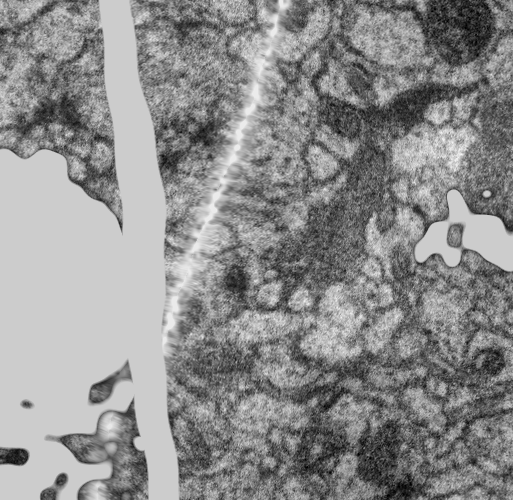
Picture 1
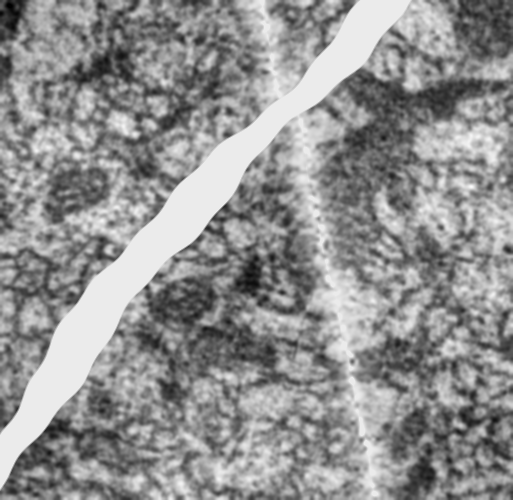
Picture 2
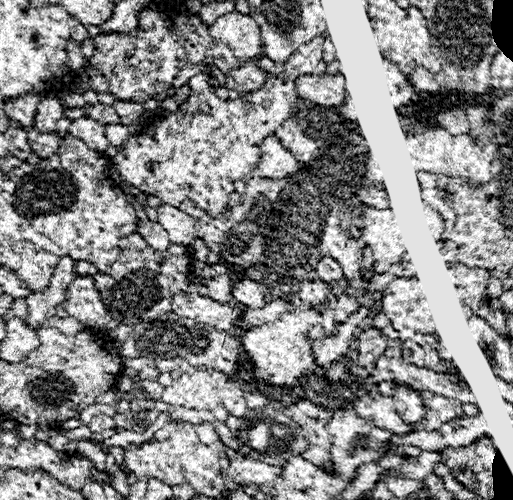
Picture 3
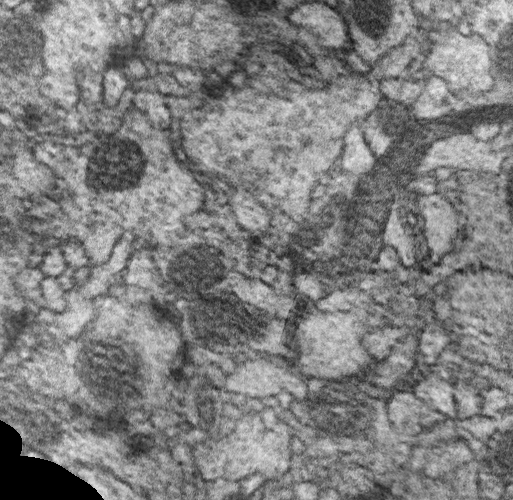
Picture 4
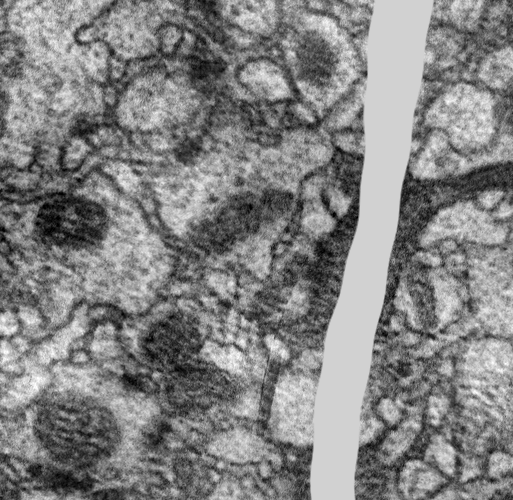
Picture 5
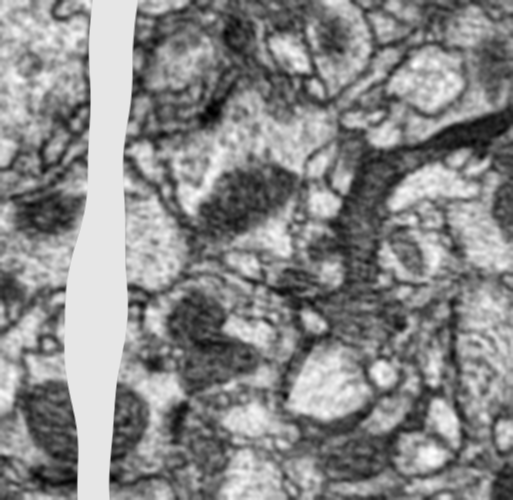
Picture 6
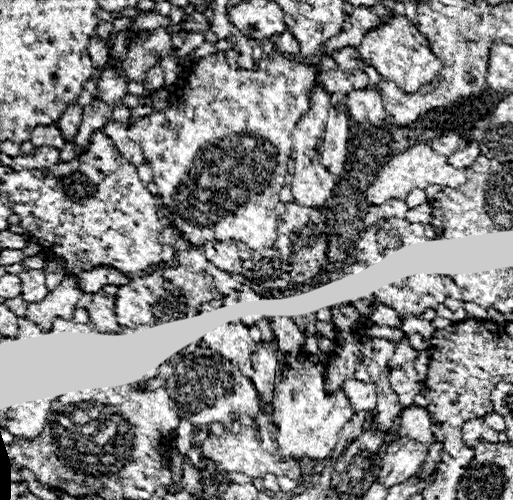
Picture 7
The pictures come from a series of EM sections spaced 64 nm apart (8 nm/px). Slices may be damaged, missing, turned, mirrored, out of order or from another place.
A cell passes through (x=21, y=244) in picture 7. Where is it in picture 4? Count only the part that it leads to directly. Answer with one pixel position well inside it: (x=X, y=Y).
(x=44, y=209)

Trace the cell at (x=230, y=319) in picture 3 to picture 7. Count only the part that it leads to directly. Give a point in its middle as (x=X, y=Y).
(x=236, y=342)

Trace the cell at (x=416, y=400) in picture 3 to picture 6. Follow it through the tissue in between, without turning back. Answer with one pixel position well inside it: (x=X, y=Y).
(x=472, y=450)

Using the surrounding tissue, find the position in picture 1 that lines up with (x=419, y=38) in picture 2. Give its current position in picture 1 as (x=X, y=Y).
(x=383, y=52)

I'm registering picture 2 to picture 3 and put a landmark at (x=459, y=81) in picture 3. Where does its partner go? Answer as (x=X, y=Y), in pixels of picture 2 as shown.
(x=483, y=73)

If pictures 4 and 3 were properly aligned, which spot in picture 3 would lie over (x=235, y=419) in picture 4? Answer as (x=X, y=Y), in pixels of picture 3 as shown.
(x=168, y=427)

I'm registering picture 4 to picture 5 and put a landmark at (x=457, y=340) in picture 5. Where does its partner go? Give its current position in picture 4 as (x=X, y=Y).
(x=453, y=273)

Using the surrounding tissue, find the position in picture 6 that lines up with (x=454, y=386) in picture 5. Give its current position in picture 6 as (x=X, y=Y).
(x=454, y=332)

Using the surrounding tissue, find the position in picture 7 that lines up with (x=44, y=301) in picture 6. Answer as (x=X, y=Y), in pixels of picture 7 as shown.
(x=84, y=276)

